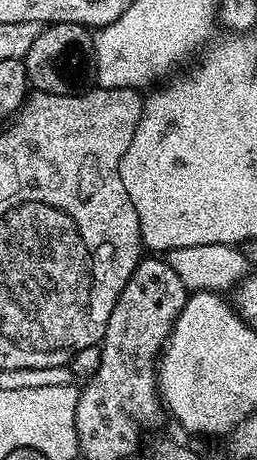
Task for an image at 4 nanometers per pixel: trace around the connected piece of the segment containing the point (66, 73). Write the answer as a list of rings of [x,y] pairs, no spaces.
[[[71,21],[45,26],[24,56],[26,77],[37,91],[48,94],[75,92],[94,69],[94,37],[89,28]]]

